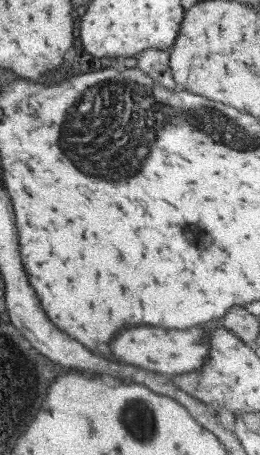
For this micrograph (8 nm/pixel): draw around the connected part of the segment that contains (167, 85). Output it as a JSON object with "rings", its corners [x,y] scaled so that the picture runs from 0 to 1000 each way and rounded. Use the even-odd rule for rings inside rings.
{"rings":[[[558,108],[523,123],[523,147],[585,171],[619,193],[681,198],[685,191],[662,174],[654,149],[646,147],[642,110]]]}

